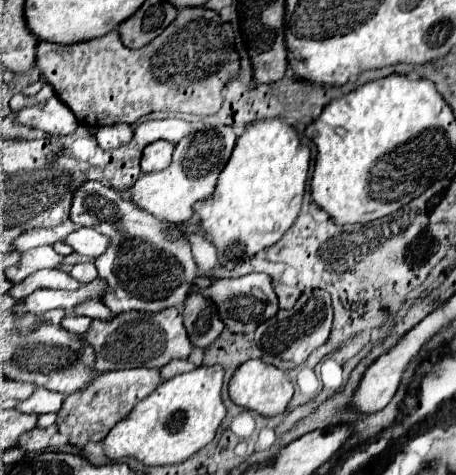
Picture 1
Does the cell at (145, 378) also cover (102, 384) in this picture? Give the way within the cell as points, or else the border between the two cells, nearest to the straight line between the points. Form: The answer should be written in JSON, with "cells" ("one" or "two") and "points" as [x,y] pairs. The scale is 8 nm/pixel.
{"cells":"one","points":[[123,378]]}

